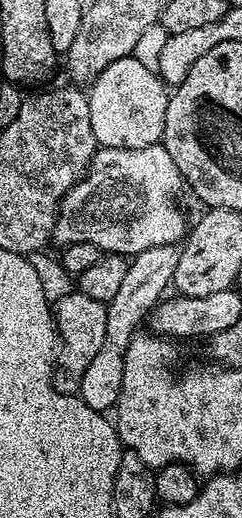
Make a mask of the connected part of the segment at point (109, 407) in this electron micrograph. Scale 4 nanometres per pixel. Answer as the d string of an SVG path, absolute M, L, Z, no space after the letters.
M179 244L150 247L150 251L135 254L128 261L128 270L122 279L118 295L114 295L114 299L107 302L106 339L102 339L102 348L98 351L98 355L94 355L90 367L86 367L86 375L82 375L82 387L78 395L84 400L86 407L99 413L115 410L116 400L122 391L126 347L130 347L130 339L134 336L134 331L143 326L140 325L143 321L145 324L146 318L169 292L174 267L178 267L180 251Z

